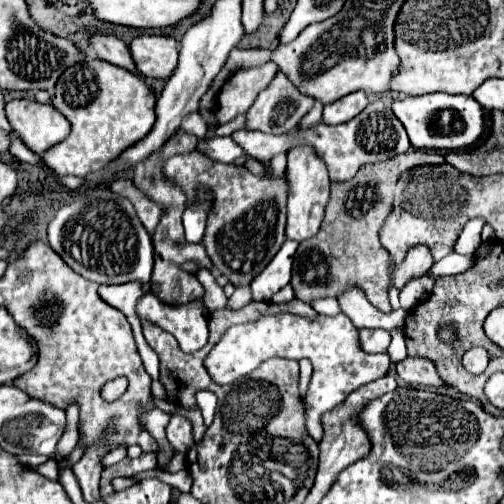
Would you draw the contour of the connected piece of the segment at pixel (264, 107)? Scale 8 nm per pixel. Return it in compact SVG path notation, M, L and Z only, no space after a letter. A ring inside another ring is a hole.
M277 72L271 88L263 90L247 112L243 130L257 130L275 136L287 134L299 126L301 118L313 108L313 102L315 100L309 96L299 96L283 72Z

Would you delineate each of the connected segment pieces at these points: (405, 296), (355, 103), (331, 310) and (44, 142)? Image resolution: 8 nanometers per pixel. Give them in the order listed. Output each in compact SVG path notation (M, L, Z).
M419 276L419 278L411 280L409 284L405 284L401 288L401 308L411 310L413 306L417 306L421 300L425 300L429 296L431 288L433 288L433 278L429 278L429 276Z
M353 92L351 96L343 96L343 100L335 100L335 104L329 104L323 110L323 122L325 124L343 124L351 118L355 118L365 106L369 104L365 92Z
M317 298L311 302L311 306L319 312L319 314L325 314L325 316L337 316L341 312L339 304L335 298Z
M11 100L5 104L7 120L25 146L41 156L47 148L67 138L71 124L51 104L39 104L35 100Z

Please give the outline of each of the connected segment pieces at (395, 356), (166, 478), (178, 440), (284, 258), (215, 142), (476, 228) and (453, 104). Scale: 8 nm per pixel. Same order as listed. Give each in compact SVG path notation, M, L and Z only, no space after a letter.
M393 328L393 330L391 330L391 344L389 344L387 354L389 354L389 358L391 358L391 362L393 362L393 364L401 362L401 360L407 356L403 334L401 334L401 330L397 330L397 328Z
M157 468L141 472L135 476L135 480L140 481L140 479L156 477L162 482L168 484L169 486L177 486L181 492L189 493L192 487L193 480L189 471L183 469L177 473L166 473Z
M171 416L171 422L167 426L167 440L173 444L173 448L181 454L185 454L193 444L191 434L191 422L183 416Z
M285 240L277 256L271 260L271 264L251 282L253 300L271 300L271 296L289 284L291 280L291 266L293 266L293 254L297 250L299 242Z
M231 136L201 140L201 142L197 144L197 148L199 148L201 154L209 156L209 158L215 160L215 162L231 162L232 159L246 156L245 150L243 150Z
M473 218L465 224L459 240L457 240L457 246L455 246L455 252L457 254L465 254L465 250L477 250L479 244L481 244L481 230L485 226L485 220L483 218Z
M433 92L395 100L391 104L391 110L405 126L411 146L419 150L461 150L471 146L483 132L483 108L471 96Z

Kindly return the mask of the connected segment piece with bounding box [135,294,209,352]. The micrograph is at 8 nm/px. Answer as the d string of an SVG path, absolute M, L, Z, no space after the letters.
M145 294L135 304L139 320L149 320L155 326L173 334L183 352L197 352L207 344L207 308L201 300L185 306L169 306L159 302L153 294Z

